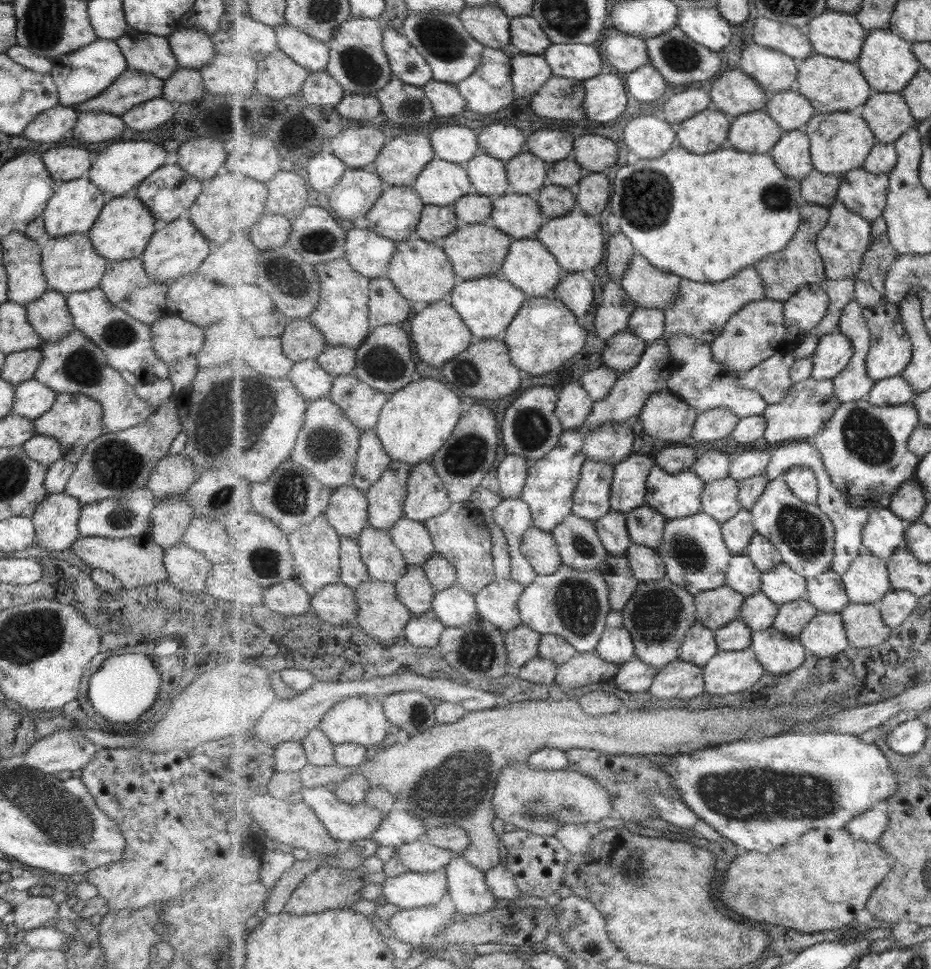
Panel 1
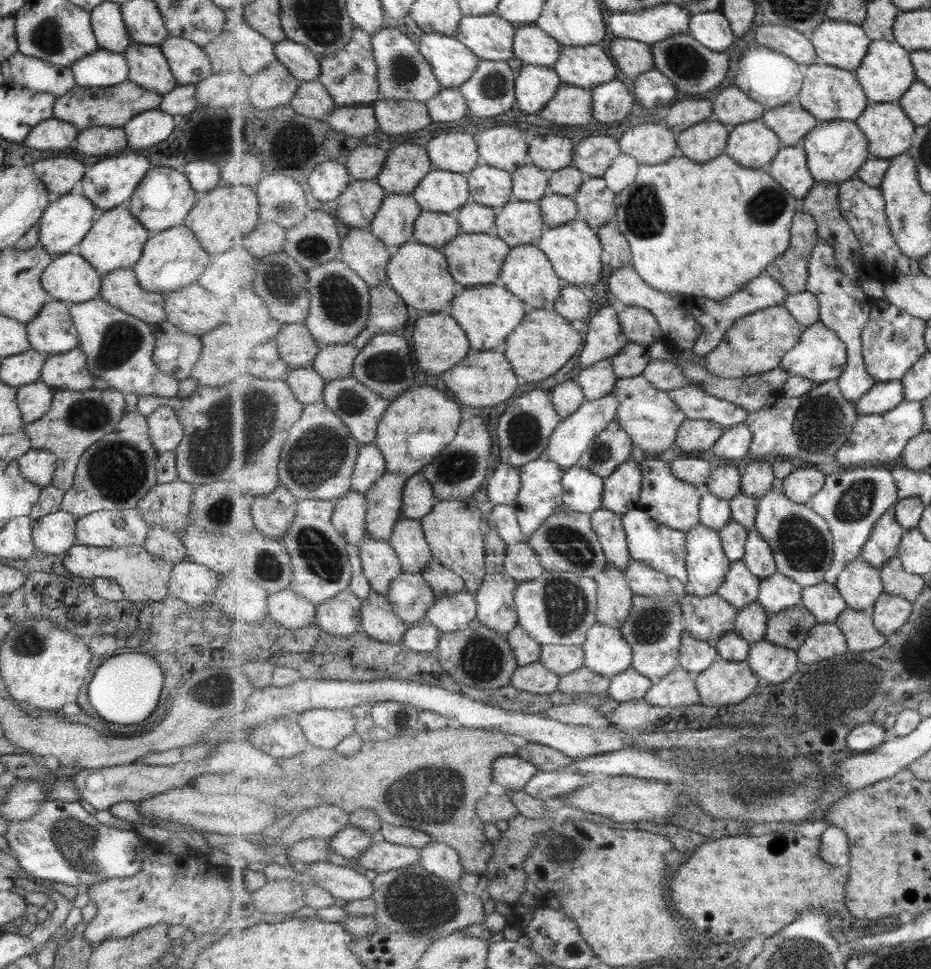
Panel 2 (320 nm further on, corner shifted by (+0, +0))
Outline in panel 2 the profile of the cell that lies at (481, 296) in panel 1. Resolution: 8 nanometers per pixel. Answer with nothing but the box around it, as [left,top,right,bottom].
[449,283,526,351]

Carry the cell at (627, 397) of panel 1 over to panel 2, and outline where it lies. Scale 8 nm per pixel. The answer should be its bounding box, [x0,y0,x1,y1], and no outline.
[542,392,619,467]

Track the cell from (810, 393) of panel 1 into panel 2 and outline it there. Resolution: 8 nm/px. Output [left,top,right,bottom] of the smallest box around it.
[747,381,859,466]

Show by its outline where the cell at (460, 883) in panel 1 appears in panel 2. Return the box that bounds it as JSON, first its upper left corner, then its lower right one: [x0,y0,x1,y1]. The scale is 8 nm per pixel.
[420,839,467,884]

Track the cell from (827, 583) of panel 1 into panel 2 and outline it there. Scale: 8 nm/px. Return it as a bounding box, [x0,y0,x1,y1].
[801,580,849,623]

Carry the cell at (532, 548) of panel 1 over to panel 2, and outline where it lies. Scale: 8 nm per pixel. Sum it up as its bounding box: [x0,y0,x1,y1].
[505,541,546,582]

